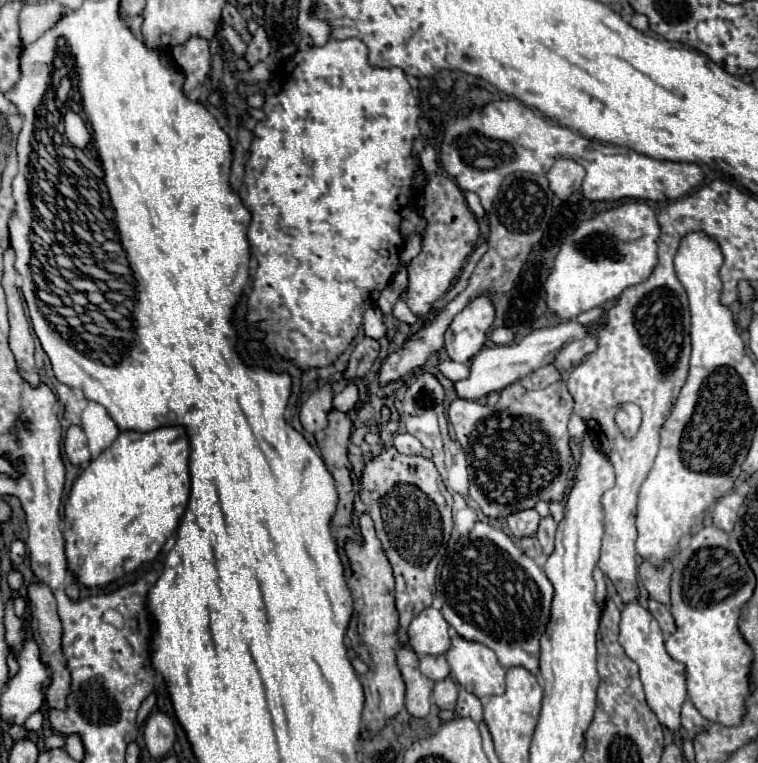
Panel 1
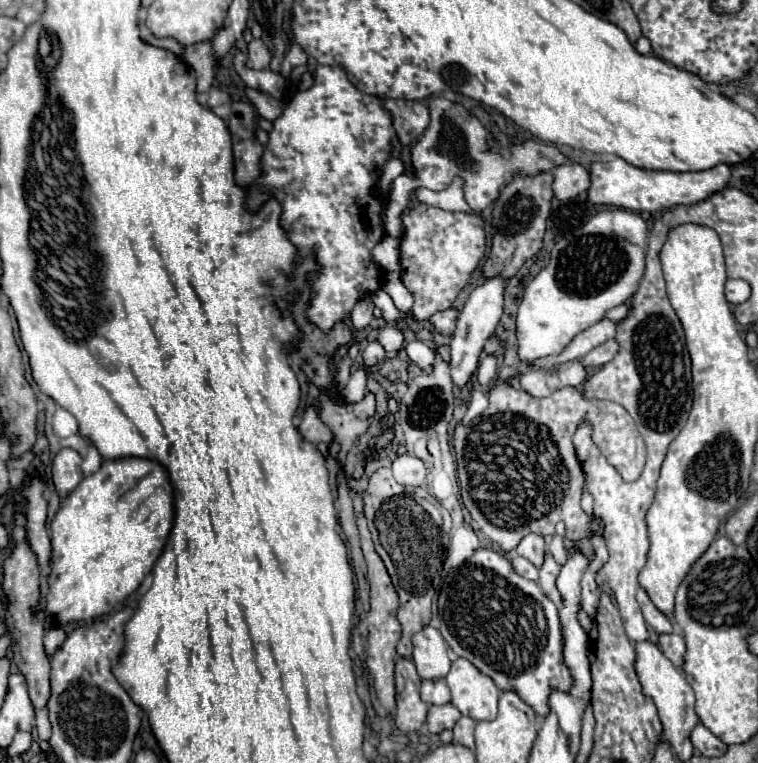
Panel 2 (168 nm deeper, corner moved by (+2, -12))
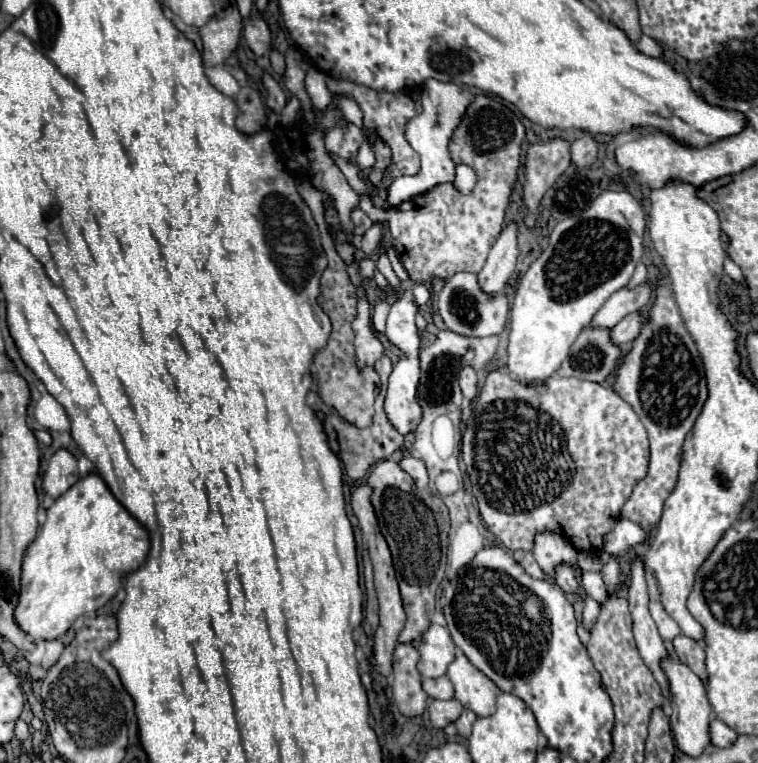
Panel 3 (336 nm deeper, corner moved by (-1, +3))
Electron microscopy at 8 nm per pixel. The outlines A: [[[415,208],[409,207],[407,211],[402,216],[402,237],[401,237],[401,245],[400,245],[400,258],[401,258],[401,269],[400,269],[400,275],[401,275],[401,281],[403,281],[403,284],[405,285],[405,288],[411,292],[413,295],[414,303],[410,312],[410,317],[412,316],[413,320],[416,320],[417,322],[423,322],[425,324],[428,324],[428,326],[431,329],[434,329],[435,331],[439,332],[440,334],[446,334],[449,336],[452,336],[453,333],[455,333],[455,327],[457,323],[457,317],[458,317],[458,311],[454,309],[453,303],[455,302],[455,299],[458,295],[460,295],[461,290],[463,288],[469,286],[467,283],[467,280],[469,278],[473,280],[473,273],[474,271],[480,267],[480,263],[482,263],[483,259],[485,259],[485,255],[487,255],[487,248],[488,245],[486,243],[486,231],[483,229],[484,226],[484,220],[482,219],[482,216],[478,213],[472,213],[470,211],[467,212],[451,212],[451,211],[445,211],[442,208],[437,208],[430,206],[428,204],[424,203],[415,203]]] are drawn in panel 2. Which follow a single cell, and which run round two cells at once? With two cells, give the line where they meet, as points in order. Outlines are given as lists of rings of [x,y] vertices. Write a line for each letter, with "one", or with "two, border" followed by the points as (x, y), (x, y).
A: two, border (452, 307), (437, 311), (427, 323)

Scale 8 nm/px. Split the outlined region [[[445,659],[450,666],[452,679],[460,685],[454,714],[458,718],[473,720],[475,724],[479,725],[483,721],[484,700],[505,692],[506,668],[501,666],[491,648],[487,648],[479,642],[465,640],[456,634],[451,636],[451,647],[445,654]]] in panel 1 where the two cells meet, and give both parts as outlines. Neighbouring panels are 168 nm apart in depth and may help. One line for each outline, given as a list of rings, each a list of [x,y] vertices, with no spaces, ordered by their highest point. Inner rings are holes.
[[[453,634],[451,636],[451,647],[449,647],[449,651],[445,654],[445,659],[450,666],[452,679],[470,694],[482,700],[493,695],[504,694],[506,688],[506,668],[501,666],[495,652],[491,648]]]
[[[460,687],[454,714],[458,718],[473,720],[475,724],[483,721],[484,700],[470,694],[463,687]]]

